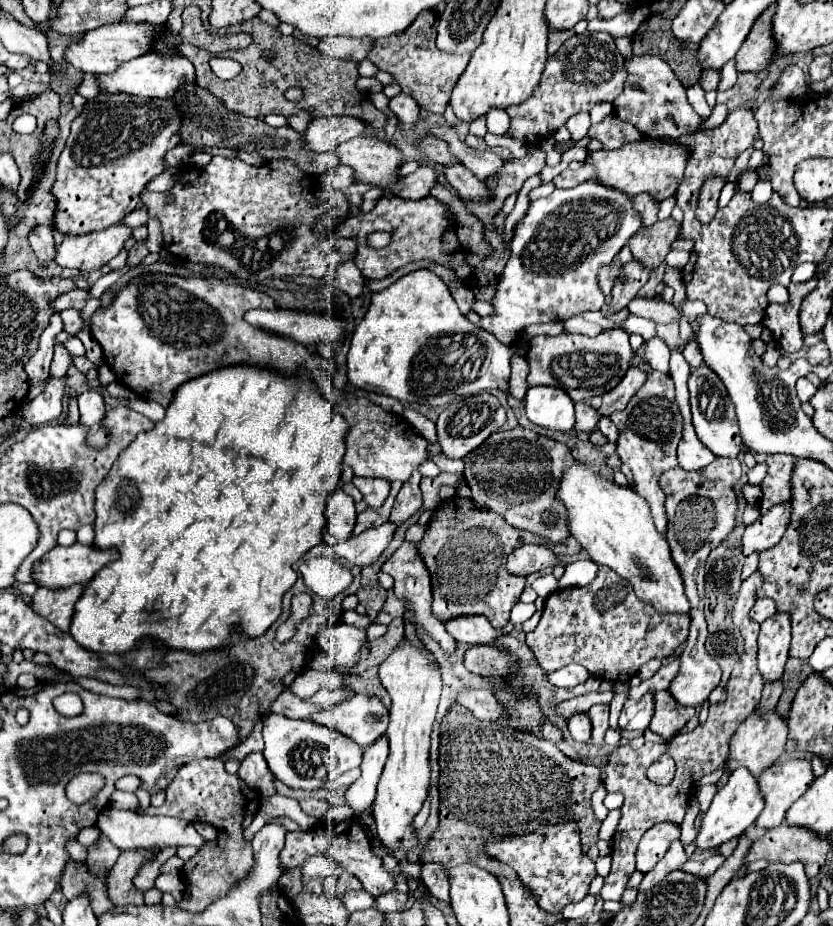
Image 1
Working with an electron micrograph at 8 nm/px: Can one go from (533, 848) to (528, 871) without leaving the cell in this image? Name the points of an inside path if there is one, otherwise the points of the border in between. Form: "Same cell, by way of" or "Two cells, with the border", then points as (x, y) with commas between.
Same cell, by way of (526, 868)

